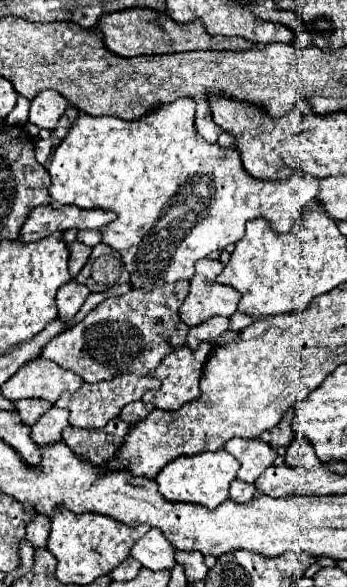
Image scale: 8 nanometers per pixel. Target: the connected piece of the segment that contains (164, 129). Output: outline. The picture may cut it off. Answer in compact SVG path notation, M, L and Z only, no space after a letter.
M176 98L174 102L158 104L138 120L88 116L80 112L66 138L54 150L48 166L52 176L52 208L72 204L78 208L114 210L118 214L118 220L104 226L100 232L104 236L102 242L122 254L132 288L150 290L162 280L190 280L194 264L210 252L236 244L242 238L248 220L262 216L268 218L276 232L288 232L296 220L300 220L308 204L308 182L304 178L296 174L282 180L254 178L244 170L236 148L208 144L194 128L194 108L196 104L192 98Z

